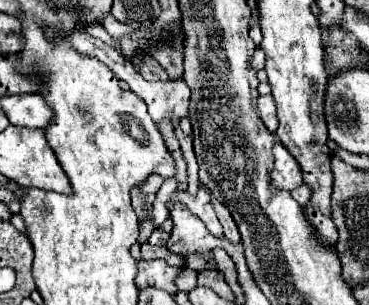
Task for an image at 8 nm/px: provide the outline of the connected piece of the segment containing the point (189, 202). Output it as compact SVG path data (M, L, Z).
M200 186L196 194L190 194L188 190L176 190L176 192L172 192L172 196L170 196L170 200L168 200L166 206L168 206L168 210L170 210L172 202L180 202L184 208L188 208L194 216L198 216L198 218L206 224L206 228L208 228L208 232L210 232L212 236L224 238L222 226L220 226L220 222L218 222L218 218L216 218L216 212L214 212L210 200L212 200L210 190L208 190L206 186Z

